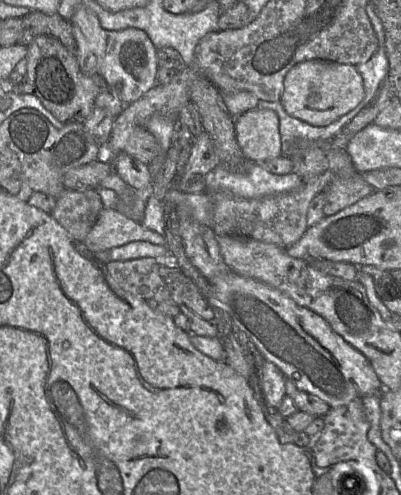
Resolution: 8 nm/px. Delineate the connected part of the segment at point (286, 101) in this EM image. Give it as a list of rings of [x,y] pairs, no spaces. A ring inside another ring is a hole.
[[[312,59],[296,64],[287,72],[280,102],[289,115],[319,127],[338,120],[364,97],[363,79],[355,65]]]

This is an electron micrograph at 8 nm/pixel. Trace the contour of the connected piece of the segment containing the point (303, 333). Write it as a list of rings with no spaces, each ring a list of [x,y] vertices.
[[[231,271],[210,281],[215,297],[225,306],[235,326],[243,332],[262,353],[301,391],[315,395],[336,408],[356,398],[383,393],[383,384],[368,359],[336,333],[329,323],[314,311],[298,305],[293,299],[258,280]]]

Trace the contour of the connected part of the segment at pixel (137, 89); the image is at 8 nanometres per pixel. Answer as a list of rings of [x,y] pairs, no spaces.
[[[84,6],[76,9],[70,23],[73,27],[76,57],[81,71],[86,75],[102,76],[108,86],[118,91],[125,105],[140,99],[157,84],[157,48],[145,31],[137,28],[105,30],[97,16]]]

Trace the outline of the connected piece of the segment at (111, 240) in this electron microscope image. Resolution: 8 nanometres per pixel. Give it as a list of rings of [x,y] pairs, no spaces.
[[[103,208],[84,245],[91,253],[107,251],[132,241],[166,245],[165,238],[113,208]]]

